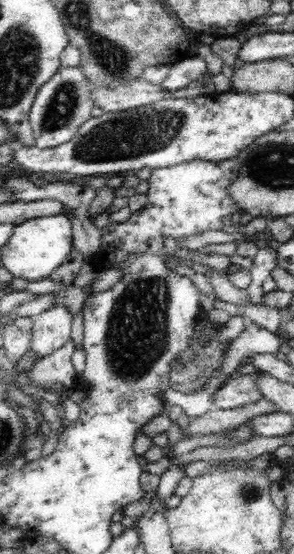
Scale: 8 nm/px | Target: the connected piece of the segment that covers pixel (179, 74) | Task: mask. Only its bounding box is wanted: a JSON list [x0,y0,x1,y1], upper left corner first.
[160,56,207,93]

